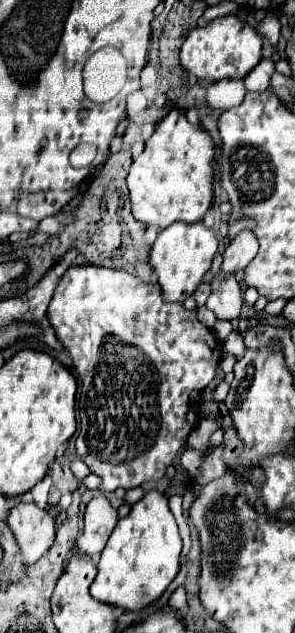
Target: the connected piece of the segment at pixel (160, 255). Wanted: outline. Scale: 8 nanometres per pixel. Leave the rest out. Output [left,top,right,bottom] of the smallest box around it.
[150,222,218,302]

